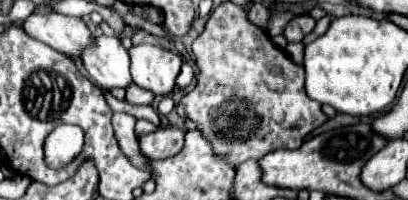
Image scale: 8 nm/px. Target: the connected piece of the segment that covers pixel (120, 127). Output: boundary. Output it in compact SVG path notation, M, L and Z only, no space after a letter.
M116 112L114 118L112 118L112 126L114 126L114 132L116 132L116 140L118 140L120 148L122 148L122 152L128 156L128 160L136 168L152 174L152 168L150 168L148 160L138 150L138 138L134 134L134 122L136 122L136 118L132 118L128 114L122 114L122 112Z

